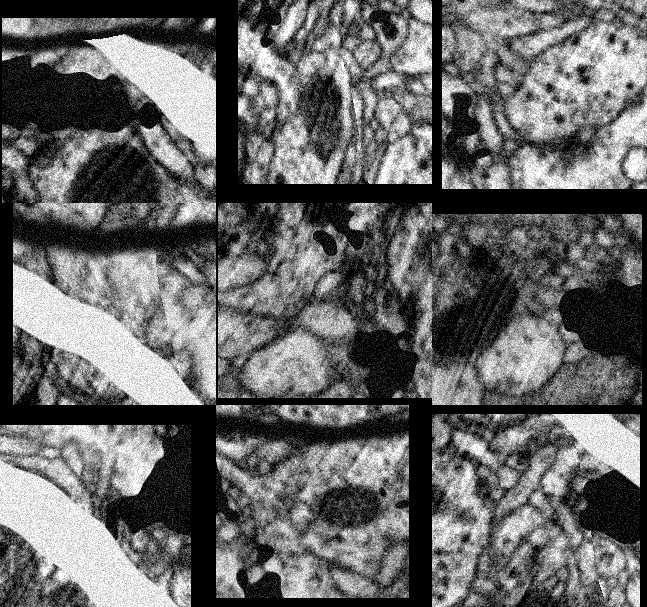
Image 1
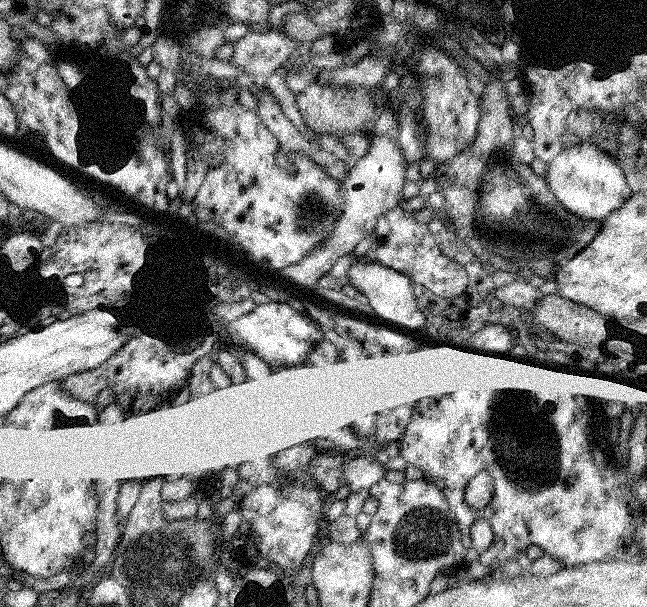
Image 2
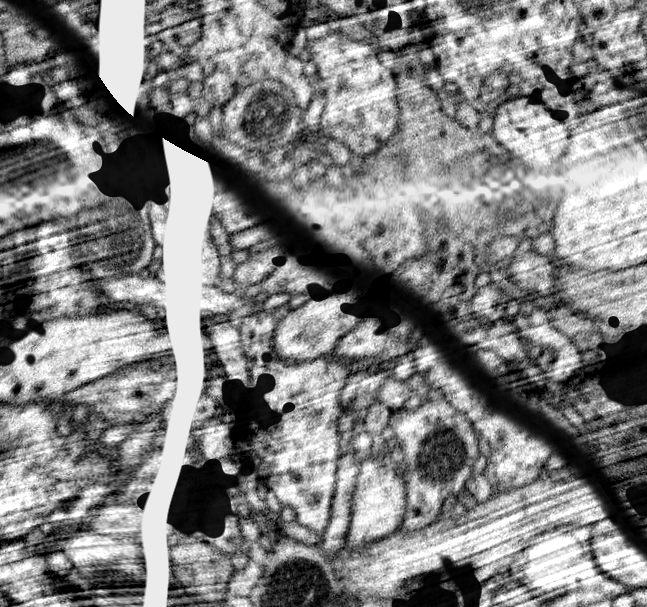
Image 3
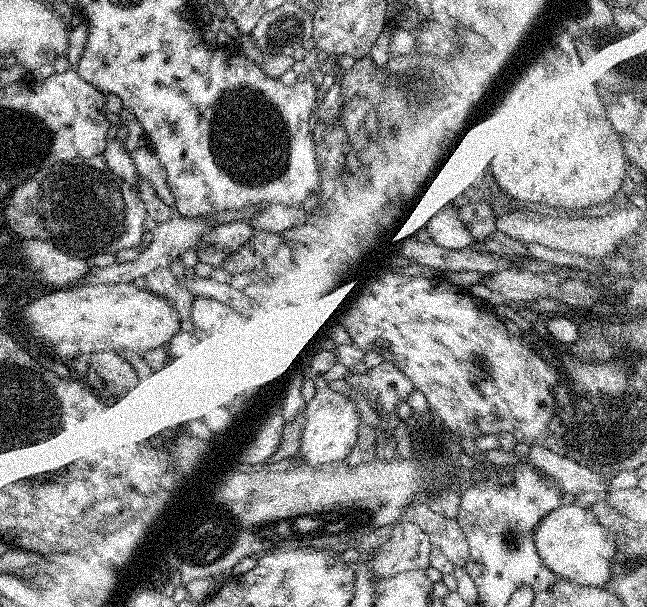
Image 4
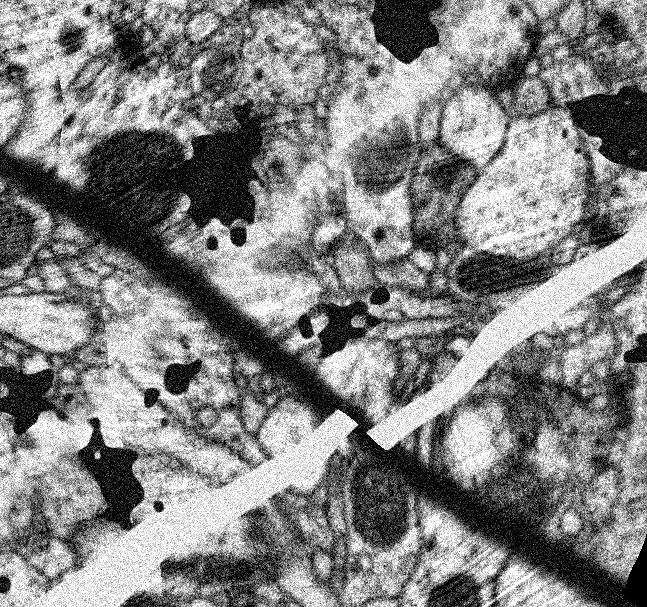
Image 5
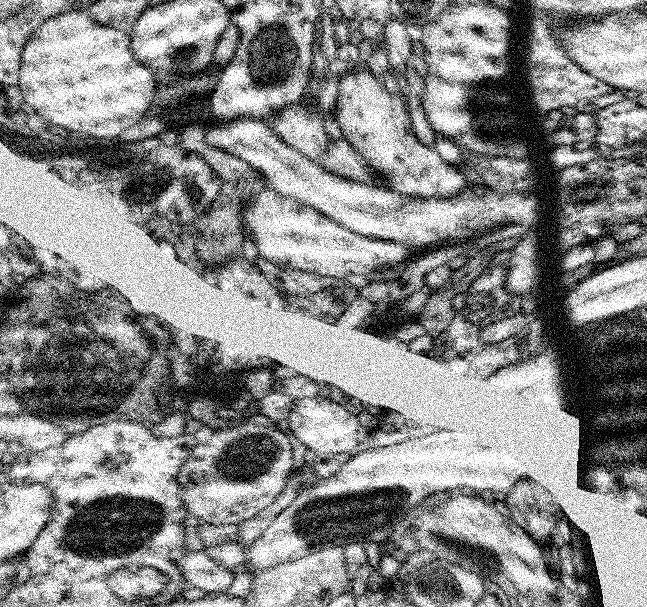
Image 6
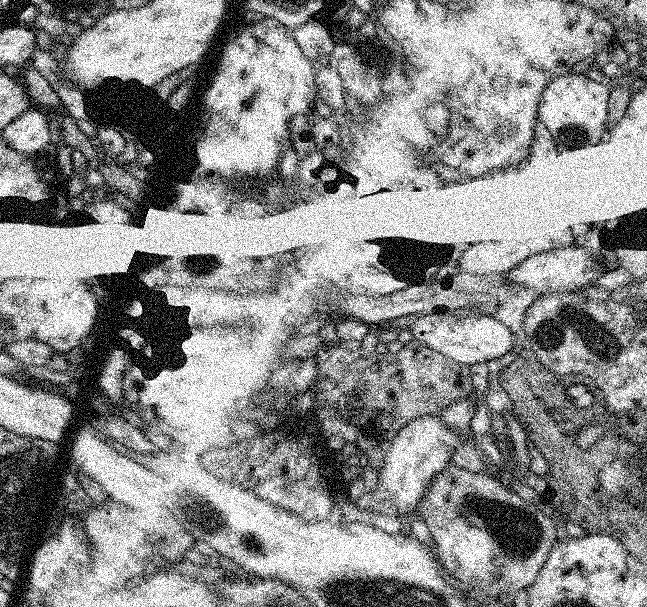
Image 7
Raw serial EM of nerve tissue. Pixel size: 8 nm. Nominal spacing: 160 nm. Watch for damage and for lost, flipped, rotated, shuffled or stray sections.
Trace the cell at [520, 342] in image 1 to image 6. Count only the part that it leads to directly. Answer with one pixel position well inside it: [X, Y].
[177, 33]

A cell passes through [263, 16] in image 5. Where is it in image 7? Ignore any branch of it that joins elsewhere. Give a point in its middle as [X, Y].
[357, 58]

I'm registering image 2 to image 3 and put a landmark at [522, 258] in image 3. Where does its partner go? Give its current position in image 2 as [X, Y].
[540, 296]

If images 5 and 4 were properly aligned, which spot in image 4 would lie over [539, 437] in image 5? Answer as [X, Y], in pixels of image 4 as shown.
[632, 371]

